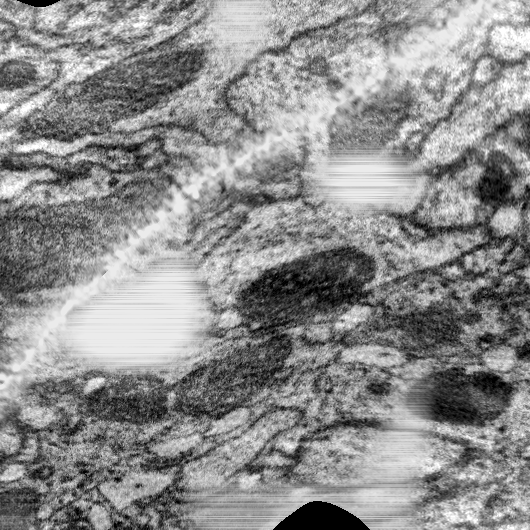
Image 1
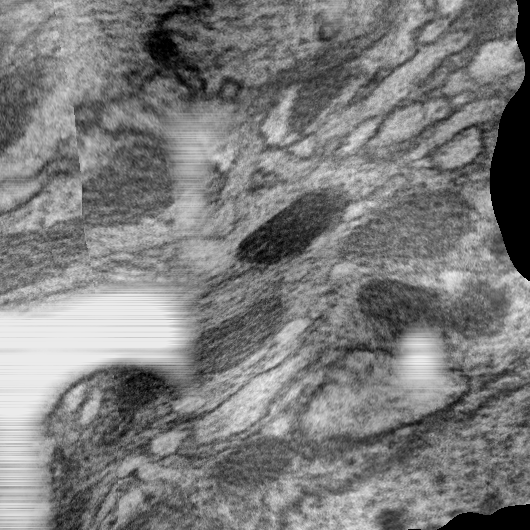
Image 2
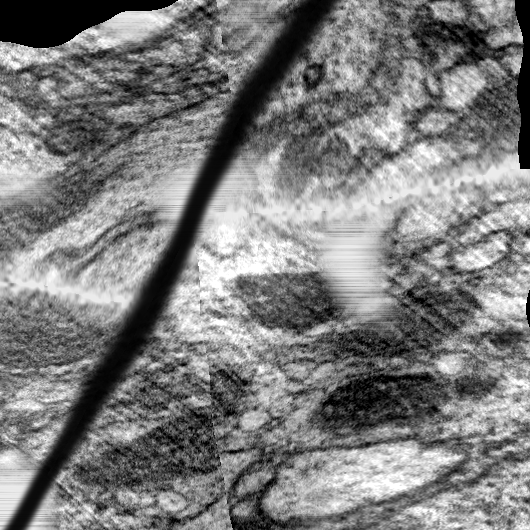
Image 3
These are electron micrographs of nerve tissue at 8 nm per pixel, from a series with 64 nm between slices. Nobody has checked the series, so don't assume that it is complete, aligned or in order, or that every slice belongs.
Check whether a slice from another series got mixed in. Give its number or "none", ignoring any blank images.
none

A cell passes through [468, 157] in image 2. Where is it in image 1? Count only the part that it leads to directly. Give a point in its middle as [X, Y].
[479, 263]

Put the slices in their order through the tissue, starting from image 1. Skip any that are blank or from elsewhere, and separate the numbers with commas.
1, 2, 3

